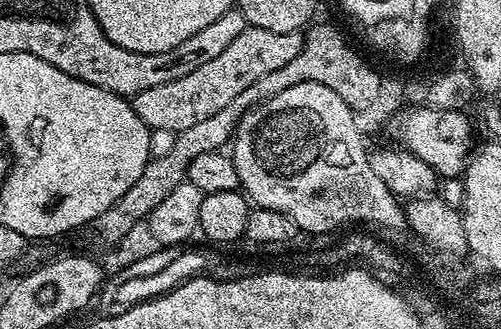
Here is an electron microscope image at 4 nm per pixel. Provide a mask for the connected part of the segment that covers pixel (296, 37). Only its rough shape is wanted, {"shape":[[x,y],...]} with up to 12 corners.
{"shape":[[248,26],[221,56],[130,99],[148,130],[221,112],[301,52]]}

